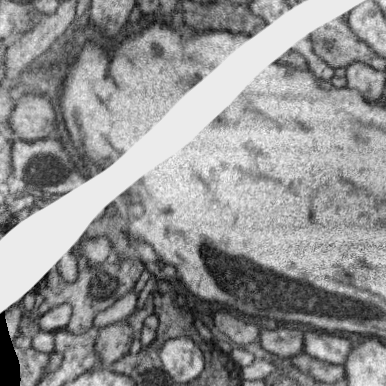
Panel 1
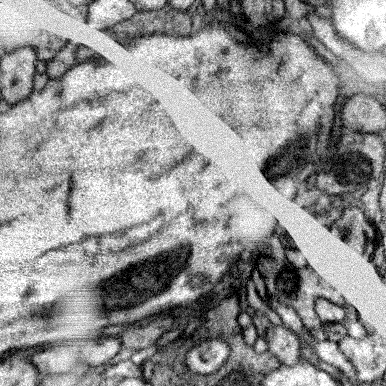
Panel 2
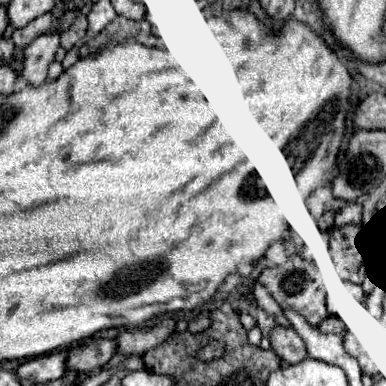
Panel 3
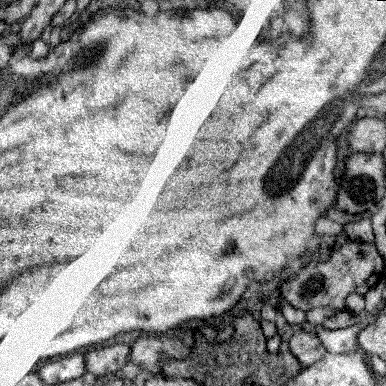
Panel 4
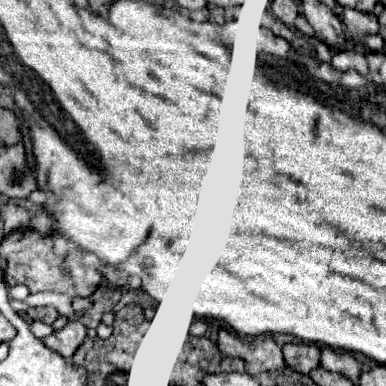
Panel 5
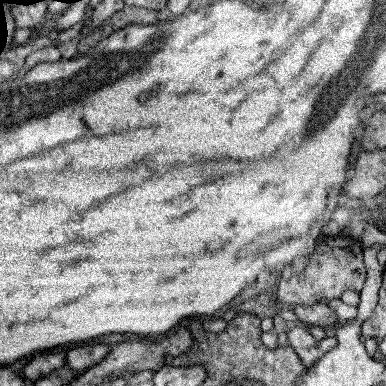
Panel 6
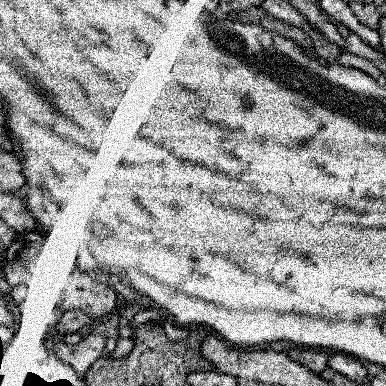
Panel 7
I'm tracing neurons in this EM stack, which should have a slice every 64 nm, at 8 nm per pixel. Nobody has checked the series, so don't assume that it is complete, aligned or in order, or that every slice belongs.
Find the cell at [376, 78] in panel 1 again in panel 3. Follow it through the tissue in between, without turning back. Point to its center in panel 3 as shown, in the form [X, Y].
[41, 54]

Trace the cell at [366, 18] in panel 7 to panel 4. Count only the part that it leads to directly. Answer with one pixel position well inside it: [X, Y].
[17, 11]

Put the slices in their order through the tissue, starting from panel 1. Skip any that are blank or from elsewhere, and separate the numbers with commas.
1, 2, 3, 4, 5, 6, 7

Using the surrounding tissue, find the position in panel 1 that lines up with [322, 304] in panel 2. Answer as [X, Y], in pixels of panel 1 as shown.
[62, 312]

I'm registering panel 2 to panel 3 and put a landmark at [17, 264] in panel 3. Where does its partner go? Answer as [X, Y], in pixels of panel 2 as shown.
[16, 266]

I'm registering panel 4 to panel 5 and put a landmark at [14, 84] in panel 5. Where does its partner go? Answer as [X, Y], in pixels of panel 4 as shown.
[361, 100]

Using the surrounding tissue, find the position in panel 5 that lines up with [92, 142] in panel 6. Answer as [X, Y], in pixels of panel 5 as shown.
[307, 146]

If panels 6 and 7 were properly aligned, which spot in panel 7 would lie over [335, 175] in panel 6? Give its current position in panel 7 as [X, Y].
[43, 172]

